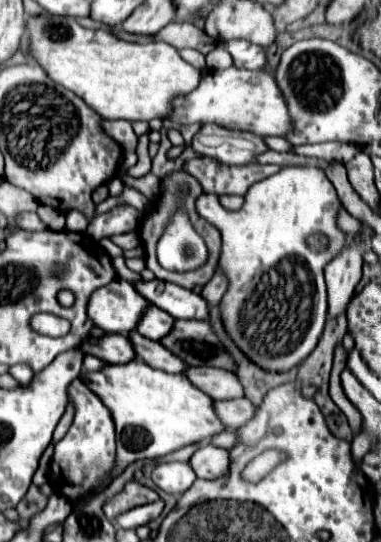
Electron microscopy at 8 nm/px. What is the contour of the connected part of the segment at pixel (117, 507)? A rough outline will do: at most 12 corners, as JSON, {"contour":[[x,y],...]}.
{"contour":[[135,481],[105,501],[109,521],[117,515],[159,501],[159,495]]}

